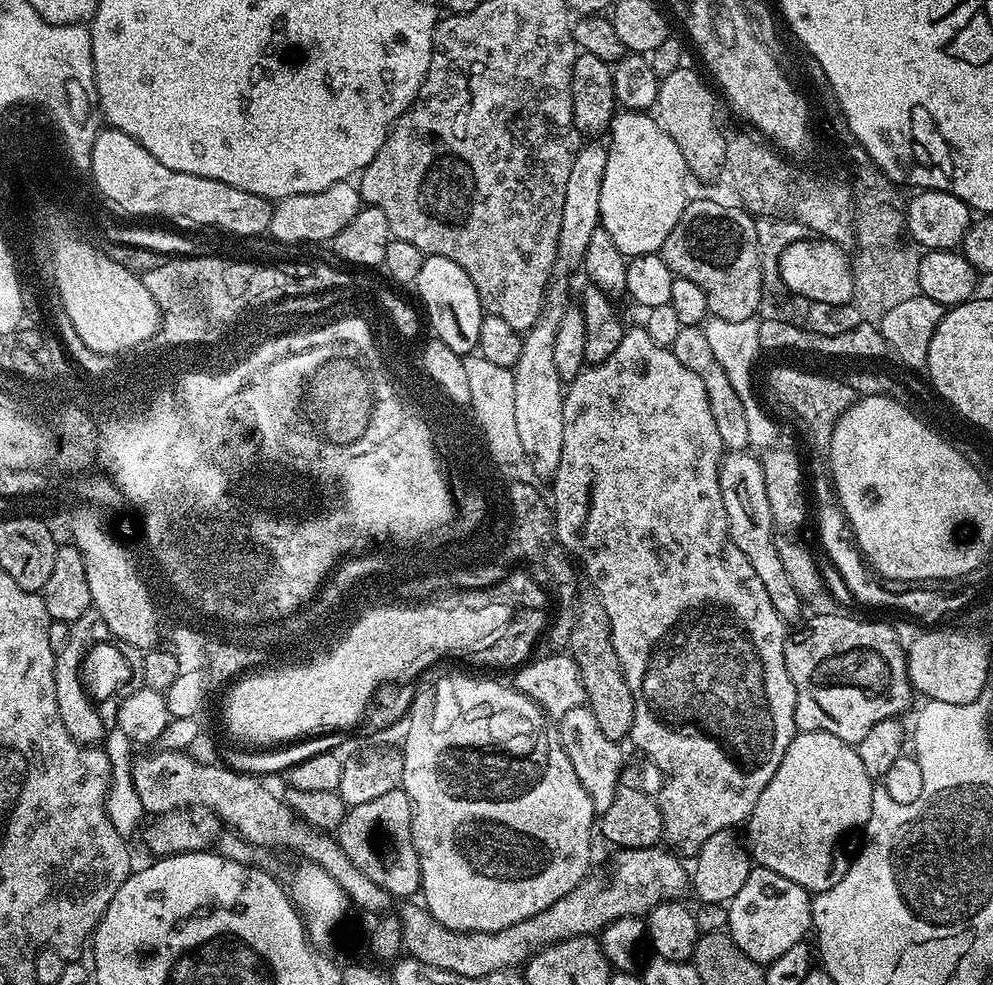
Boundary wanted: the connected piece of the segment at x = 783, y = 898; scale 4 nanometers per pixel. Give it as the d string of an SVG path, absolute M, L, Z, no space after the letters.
M753 867L746 884L727 905L727 910L728 935L755 964L761 966L782 958L782 954L786 954L790 946L801 943L812 928L812 902L808 891L769 868Z

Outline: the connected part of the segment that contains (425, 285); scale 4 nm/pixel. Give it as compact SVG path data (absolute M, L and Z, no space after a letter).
M425 255L422 262L422 268L418 271L418 276L414 283L414 289L420 300L424 303L422 306L423 315L428 315L426 324L432 327L431 335L437 340L441 340L450 346L451 350L457 352L461 357L475 353L479 349L478 334L482 330L482 318L486 315L484 307L480 305L478 298L478 290L474 286L474 282L470 282L470 274L466 274L466 270L462 270L462 266L458 266L458 262L450 262L450 258L442 258L441 256Z

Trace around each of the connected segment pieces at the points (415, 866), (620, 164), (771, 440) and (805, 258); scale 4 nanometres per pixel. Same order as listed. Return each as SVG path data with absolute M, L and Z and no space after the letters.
M399 787L382 794L382 798L374 798L374 802L351 805L347 809L345 817L342 818L338 831L339 842L348 851L348 857L352 859L354 866L358 866L358 870L362 870L366 874L366 878L370 878L370 882L386 889L389 897L392 898L396 898L396 896L412 898L415 897L412 896L415 892L417 895L421 891L420 863L418 862L416 847L412 841L411 815L412 803L408 801L403 787Z
M617 111L612 118L611 136L612 141L606 144L608 157L605 174L602 175L600 226L614 238L614 246L618 246L625 257L645 256L648 252L659 253L670 230L674 230L678 218L684 213L684 207L690 202L688 164L682 158L682 150L678 150L674 138L670 138L655 115L647 111Z
M713 315L704 321L702 327L706 334L706 342L710 342L710 350L714 350L714 354L720 357L722 370L727 371L726 378L730 378L730 386L734 386L734 394L738 394L738 399L746 410L746 426L750 426L749 445L753 449L771 449L777 443L776 424L760 409L760 404L752 393L752 367L756 364L756 355L761 355L762 352L760 320L756 316L751 316L742 322L730 322Z
M823 238L794 241L786 250L782 250L778 269L787 291L808 301L851 304L856 296L856 280L852 277L853 261L849 253L834 241Z

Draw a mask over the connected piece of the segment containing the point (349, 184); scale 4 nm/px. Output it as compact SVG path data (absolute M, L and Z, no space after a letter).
M350 180L336 182L326 190L310 194L287 196L272 209L272 221L268 227L270 236L284 244L302 242L330 242L343 226L360 211L362 201L359 187Z

